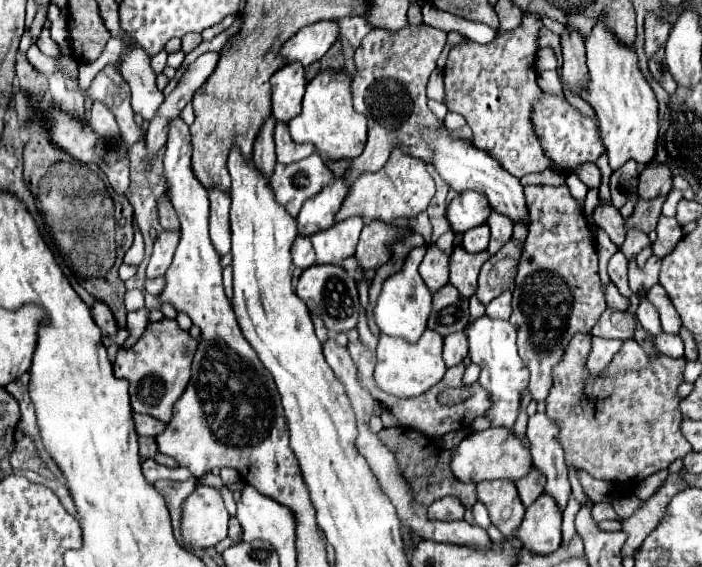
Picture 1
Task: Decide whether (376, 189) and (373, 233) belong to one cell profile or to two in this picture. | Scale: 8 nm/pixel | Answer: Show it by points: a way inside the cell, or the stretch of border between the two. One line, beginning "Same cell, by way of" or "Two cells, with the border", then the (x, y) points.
Two cells, with the border (367, 223), (377, 220), (390, 224)

